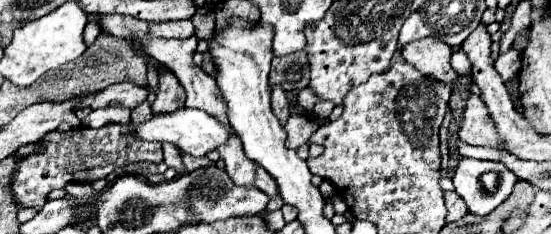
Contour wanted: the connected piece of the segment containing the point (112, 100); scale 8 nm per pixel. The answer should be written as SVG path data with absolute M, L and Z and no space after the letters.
M122 82L122 84L114 84L106 90L102 90L102 94L92 94L86 96L80 102L80 108L84 106L92 106L96 108L108 108L108 106L126 106L126 108L136 108L140 102L148 100L150 90L146 86L138 86L132 82Z

